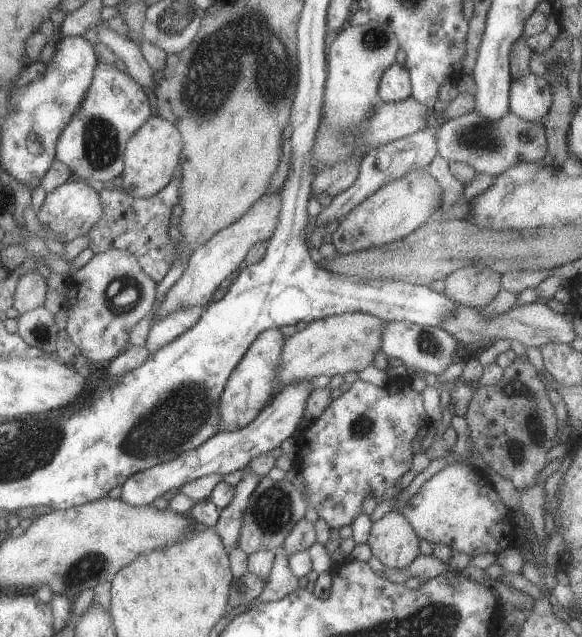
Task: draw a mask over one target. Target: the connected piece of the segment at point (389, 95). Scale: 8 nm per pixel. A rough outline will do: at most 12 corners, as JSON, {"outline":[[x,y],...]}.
{"outline":[[404,65],[382,72],[377,96],[383,102],[411,97]]}

